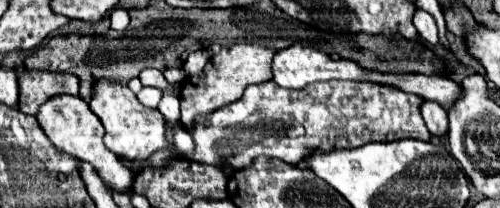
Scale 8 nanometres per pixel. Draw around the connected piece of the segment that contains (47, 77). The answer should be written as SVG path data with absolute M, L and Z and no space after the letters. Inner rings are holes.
M16 68L18 90L20 90L20 110L24 114L36 116L40 104L56 94L78 94L80 80L74 74L48 72L48 70L26 70Z

